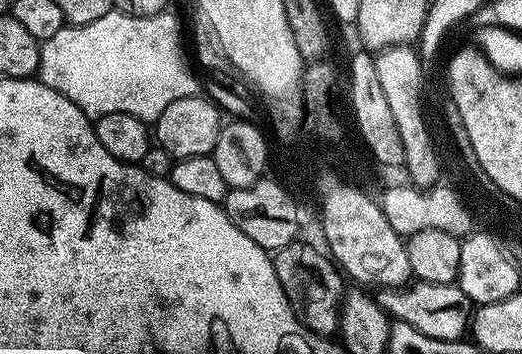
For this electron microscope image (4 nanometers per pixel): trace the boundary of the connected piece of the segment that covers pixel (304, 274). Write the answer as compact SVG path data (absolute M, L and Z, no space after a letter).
M296 240L285 248L274 251L273 261L277 280L300 324L314 334L331 336L339 328L339 303L343 300L345 285L343 286L344 279L338 265L322 249L320 250L314 250L313 247L306 246L302 240Z

